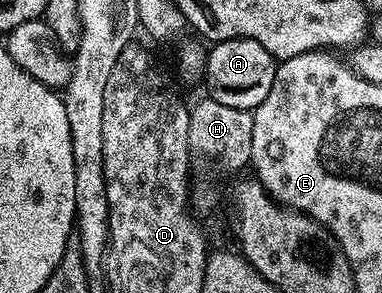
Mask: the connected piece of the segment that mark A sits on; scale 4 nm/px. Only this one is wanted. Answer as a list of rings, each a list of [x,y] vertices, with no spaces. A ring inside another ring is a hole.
[[[234,37],[224,41],[216,41],[207,49],[207,68],[205,82],[210,100],[225,103],[225,107],[255,110],[269,95],[269,87],[273,87],[273,75],[277,58],[269,55],[261,43],[251,37]]]

